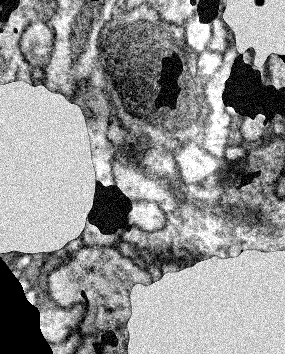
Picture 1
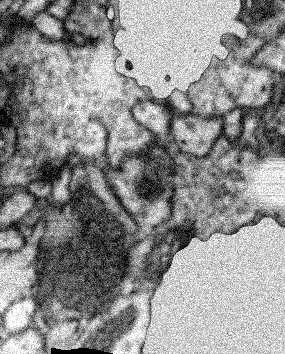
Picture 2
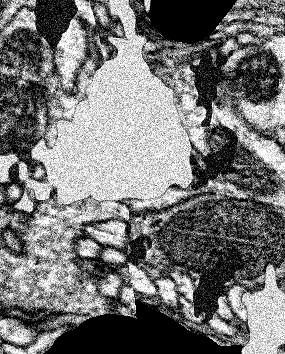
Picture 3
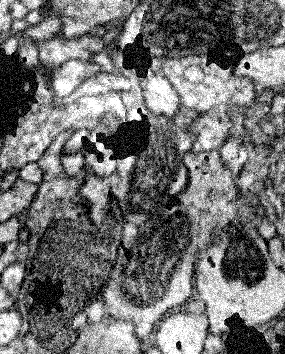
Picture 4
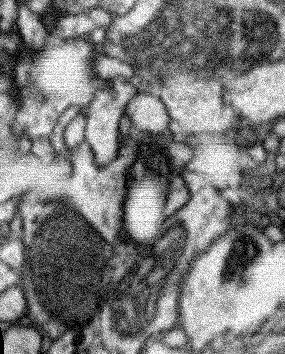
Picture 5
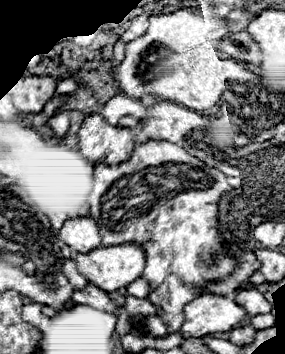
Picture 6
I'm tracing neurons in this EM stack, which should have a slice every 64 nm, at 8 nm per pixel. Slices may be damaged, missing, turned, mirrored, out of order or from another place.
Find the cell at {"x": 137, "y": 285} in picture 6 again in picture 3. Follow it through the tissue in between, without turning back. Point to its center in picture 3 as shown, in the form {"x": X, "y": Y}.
{"x": 112, "y": 256}

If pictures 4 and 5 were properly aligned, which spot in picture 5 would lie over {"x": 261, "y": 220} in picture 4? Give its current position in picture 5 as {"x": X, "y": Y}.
{"x": 267, "y": 231}

